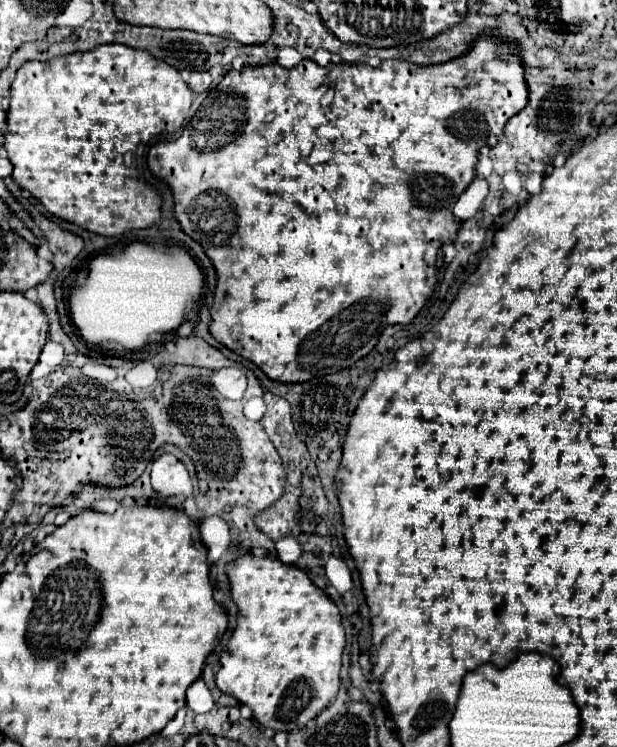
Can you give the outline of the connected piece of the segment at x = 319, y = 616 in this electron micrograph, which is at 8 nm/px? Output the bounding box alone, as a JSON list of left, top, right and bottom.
[216,553,346,731]

